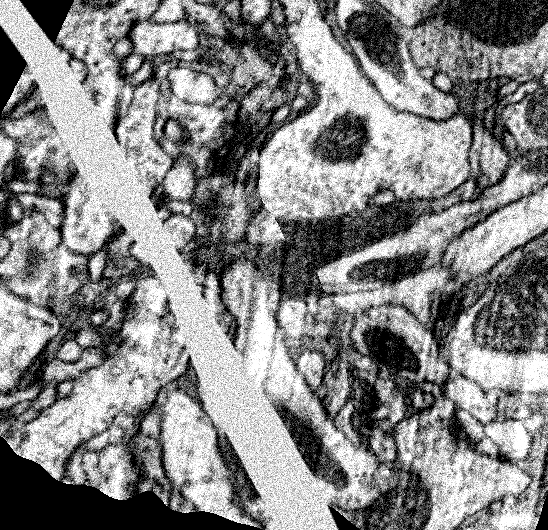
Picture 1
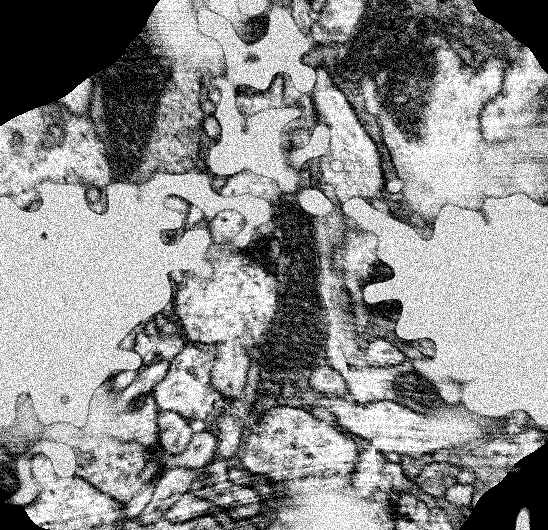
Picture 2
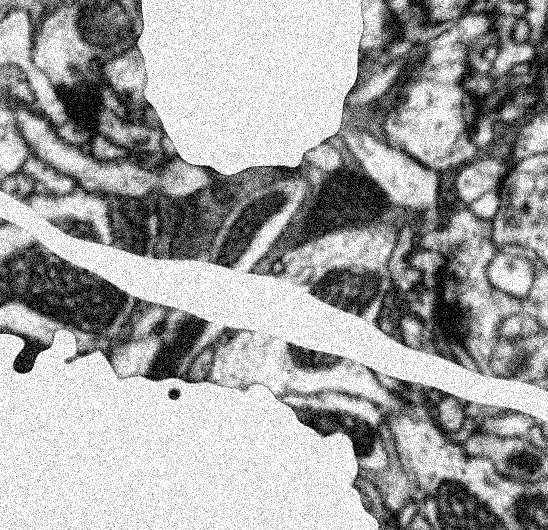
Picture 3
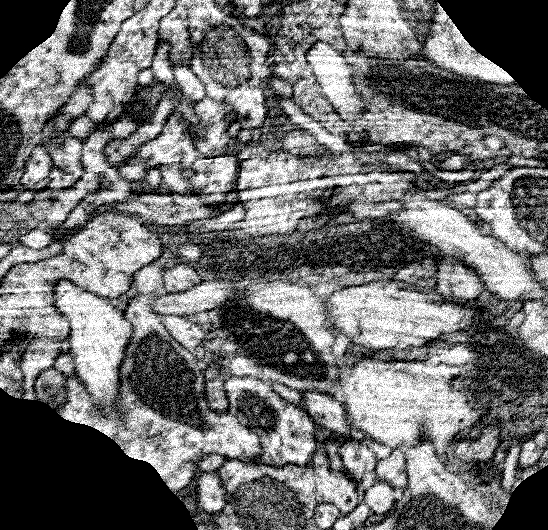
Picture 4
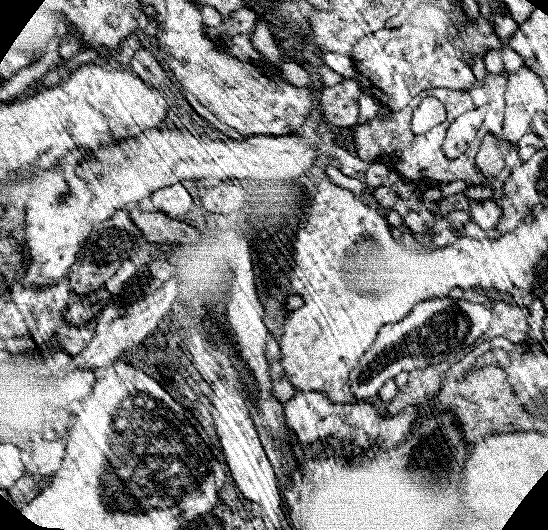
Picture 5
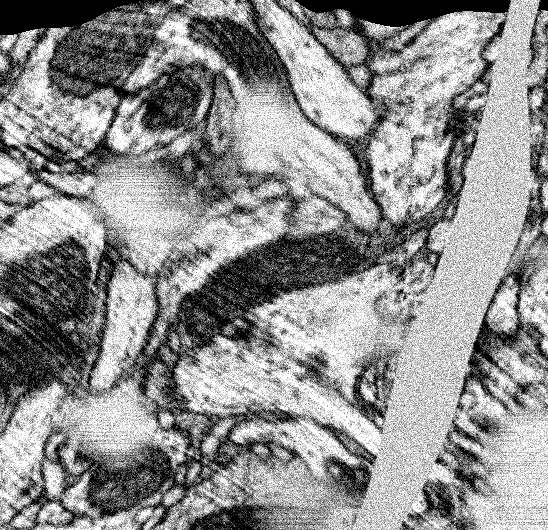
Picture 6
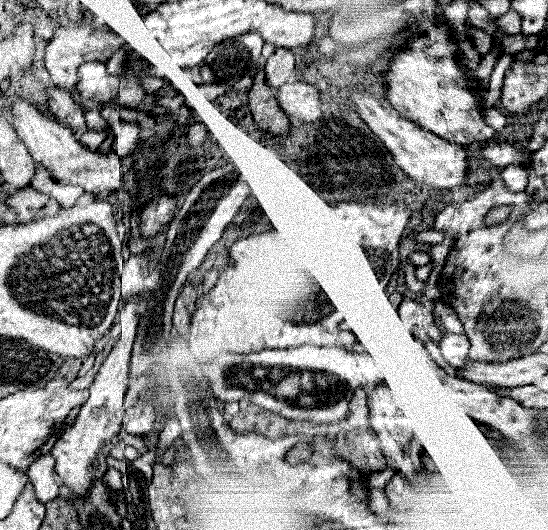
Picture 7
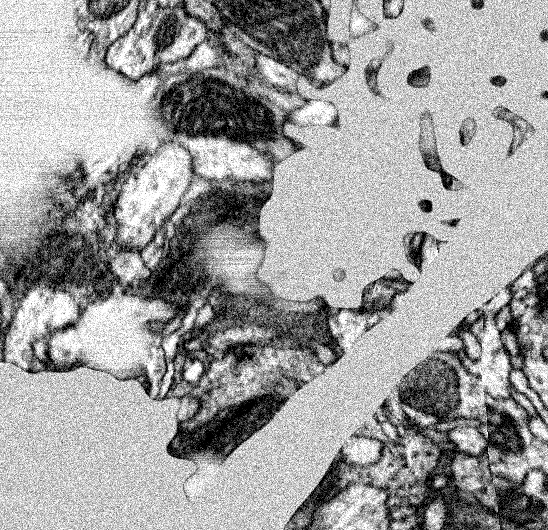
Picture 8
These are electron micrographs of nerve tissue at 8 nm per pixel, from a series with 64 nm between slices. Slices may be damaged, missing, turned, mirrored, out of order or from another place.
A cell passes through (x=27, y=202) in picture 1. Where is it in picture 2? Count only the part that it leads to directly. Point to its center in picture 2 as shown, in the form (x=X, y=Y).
(x=172, y=484)

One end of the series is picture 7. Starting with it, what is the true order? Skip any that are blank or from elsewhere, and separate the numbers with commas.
7, 3, 5, 1, 6, 2, 4, 8

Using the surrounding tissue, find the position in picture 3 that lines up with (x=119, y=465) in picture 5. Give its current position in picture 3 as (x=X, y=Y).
(x=11, y=275)

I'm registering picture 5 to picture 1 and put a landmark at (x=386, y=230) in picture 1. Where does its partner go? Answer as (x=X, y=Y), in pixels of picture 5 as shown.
(x=260, y=299)

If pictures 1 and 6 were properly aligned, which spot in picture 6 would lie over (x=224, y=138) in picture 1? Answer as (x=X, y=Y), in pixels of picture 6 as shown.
(x=477, y=360)

